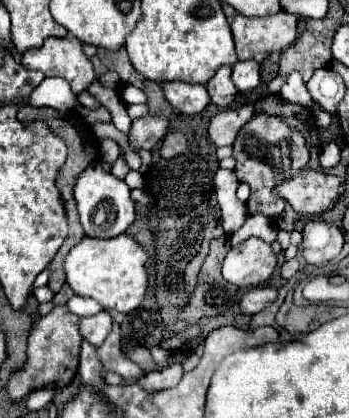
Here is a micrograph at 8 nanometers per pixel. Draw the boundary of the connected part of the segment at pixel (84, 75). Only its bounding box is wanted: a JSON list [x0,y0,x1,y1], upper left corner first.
[21,36,95,94]

